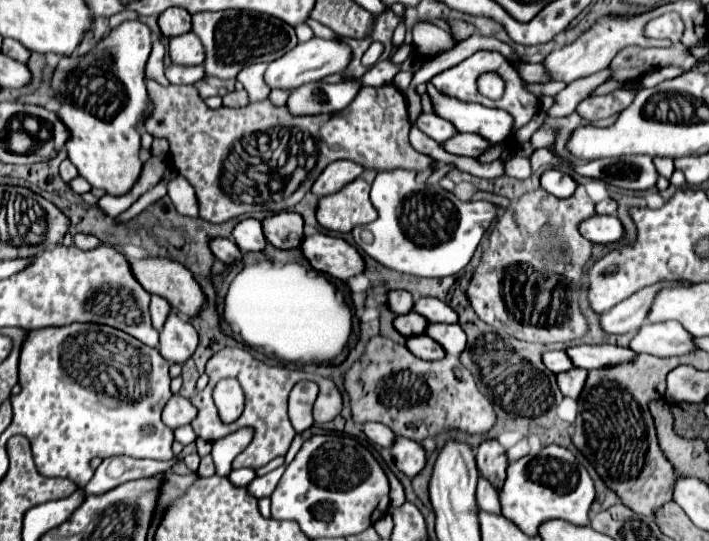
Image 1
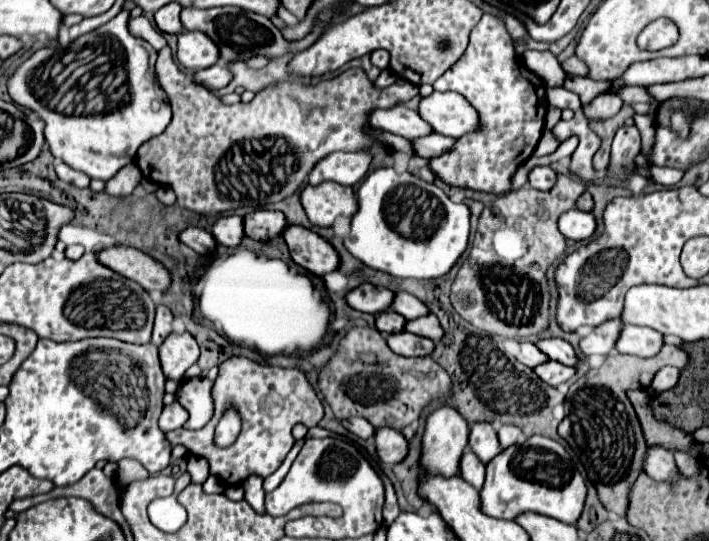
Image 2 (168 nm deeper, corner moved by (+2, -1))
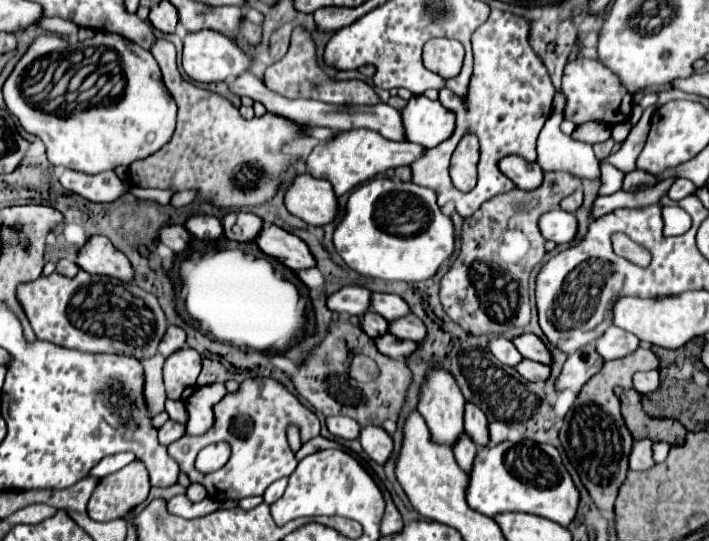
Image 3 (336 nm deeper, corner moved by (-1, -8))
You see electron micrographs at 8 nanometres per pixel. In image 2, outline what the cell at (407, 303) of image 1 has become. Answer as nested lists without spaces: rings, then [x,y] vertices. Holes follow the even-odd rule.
[[[365,282],[357,288],[353,288],[351,292],[347,292],[345,300],[353,310],[369,312],[369,314],[377,316],[377,314],[389,310],[391,300],[393,300],[393,292],[383,286],[373,286],[373,284]]]

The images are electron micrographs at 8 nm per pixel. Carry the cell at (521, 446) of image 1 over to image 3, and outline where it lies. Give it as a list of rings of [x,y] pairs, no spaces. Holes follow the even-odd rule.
[[[490,423],[490,443],[492,445],[500,445],[502,441],[508,439],[508,425],[506,423]]]

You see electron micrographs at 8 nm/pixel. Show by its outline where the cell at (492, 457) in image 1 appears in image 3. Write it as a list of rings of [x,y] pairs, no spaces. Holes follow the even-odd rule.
[[[466,403],[466,415],[464,415],[464,431],[478,447],[490,445],[490,433],[488,433],[488,419],[480,411],[480,407]]]

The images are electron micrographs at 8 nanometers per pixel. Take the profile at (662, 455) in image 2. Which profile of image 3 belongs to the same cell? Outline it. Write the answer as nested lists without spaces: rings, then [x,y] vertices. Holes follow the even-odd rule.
[[[642,439],[642,441],[634,441],[634,443],[636,443],[636,447],[632,449],[632,455],[630,455],[630,469],[632,471],[652,469],[656,465],[652,459],[652,441]]]

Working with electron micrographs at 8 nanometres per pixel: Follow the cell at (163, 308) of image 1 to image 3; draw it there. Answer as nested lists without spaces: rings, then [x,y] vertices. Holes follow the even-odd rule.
[[[168,323],[168,329],[166,329],[166,333],[164,333],[164,339],[162,339],[160,345],[158,345],[158,353],[164,355],[164,357],[168,357],[168,355],[172,355],[174,351],[182,349],[184,343],[186,343],[186,333],[184,333],[184,329]]]

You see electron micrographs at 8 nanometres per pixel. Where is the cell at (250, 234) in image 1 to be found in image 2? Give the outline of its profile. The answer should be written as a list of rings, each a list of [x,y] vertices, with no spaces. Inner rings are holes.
[[[227,216],[219,218],[211,228],[213,238],[223,246],[239,246],[243,238],[243,218],[241,216]]]

